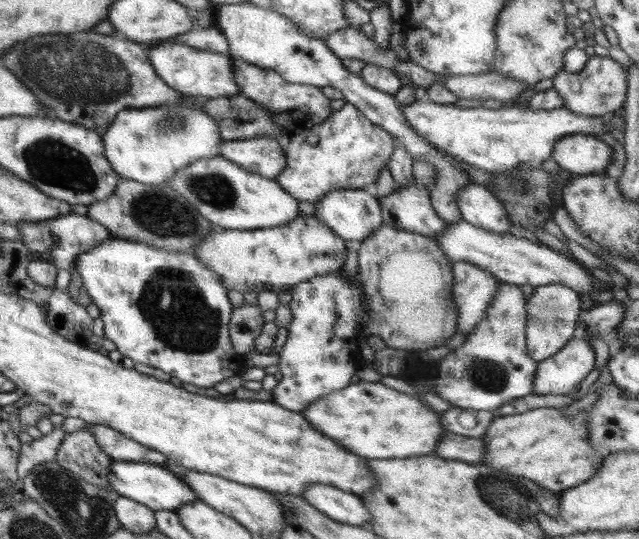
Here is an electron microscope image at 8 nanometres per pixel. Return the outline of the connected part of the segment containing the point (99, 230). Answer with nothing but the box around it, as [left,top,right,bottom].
[16,213,112,270]

